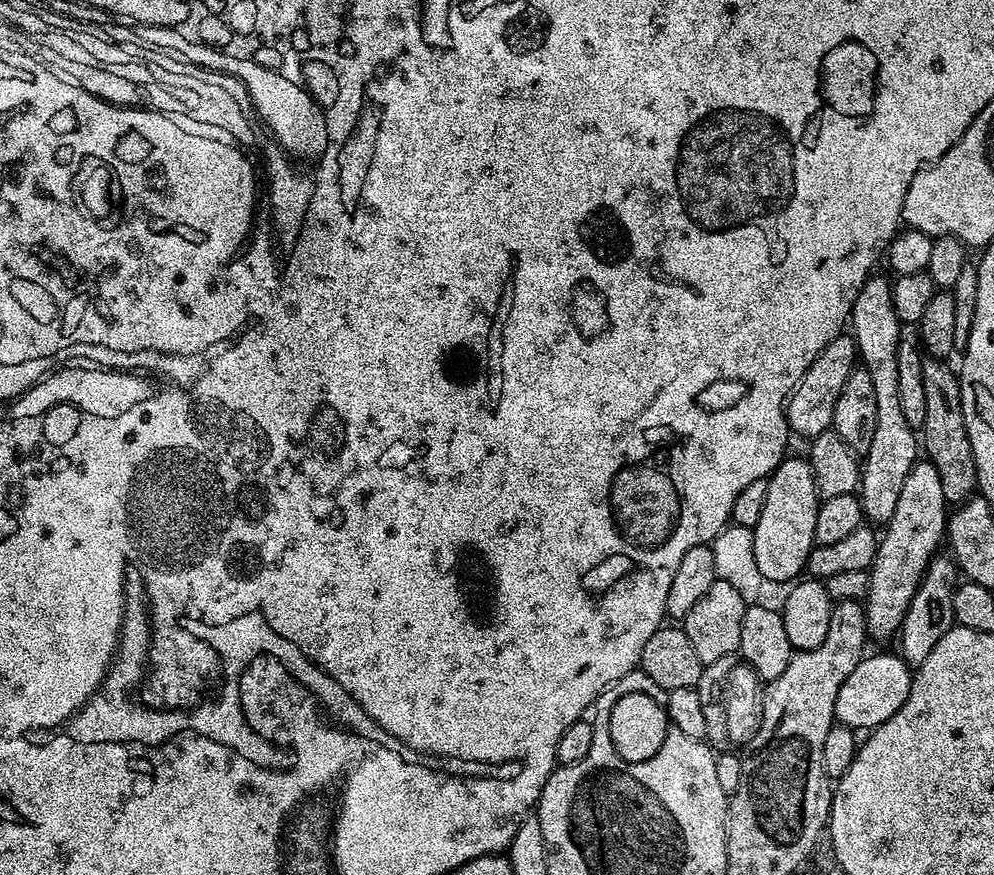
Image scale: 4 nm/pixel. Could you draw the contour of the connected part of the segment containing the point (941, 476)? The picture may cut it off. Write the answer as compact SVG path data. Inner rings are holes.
M940 358L925 359L922 366L922 387L926 389L926 422L922 429L922 448L927 459L931 460L934 470L938 470L938 479L942 481L942 494L949 505L965 504L978 488L978 470L974 462L974 450L970 446L970 434L966 434L966 418L962 414L962 390L960 377Z

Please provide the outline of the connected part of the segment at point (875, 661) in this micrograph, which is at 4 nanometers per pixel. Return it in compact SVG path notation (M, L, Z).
M884 652L881 656L865 655L858 662L858 666L854 666L850 678L842 682L842 690L838 690L836 720L853 730L871 730L894 718L894 714L902 710L910 694L913 675L913 669L899 654L891 656Z

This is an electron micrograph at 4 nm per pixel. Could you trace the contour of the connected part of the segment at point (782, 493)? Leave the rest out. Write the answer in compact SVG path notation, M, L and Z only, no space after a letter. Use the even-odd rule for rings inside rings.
M807 459L781 460L768 480L766 506L762 506L762 518L758 518L758 526L752 529L754 558L758 562L758 570L762 570L765 581L792 582L805 571L808 555L812 553L816 544L814 526L818 526L818 510L821 503L822 497L816 491L812 465Z

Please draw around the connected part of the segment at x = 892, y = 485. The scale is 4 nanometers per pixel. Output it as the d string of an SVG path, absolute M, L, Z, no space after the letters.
M873 274L858 290L858 298L852 307L850 332L856 341L856 350L862 367L870 374L874 385L874 406L878 406L878 418L874 422L874 439L870 450L863 453L862 471L858 495L864 515L873 525L887 525L898 507L898 497L910 470L918 463L918 432L906 422L902 401L898 395L898 346L902 339L902 325L894 308L891 279Z

